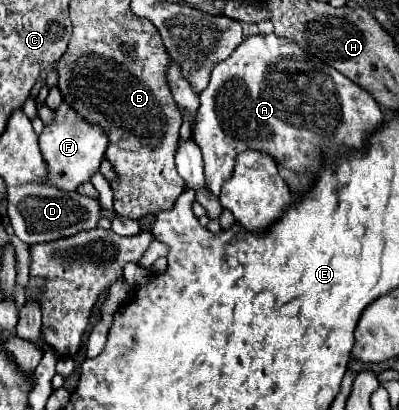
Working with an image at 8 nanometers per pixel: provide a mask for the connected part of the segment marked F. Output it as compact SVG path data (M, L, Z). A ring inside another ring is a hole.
M60 104L56 110L56 120L44 126L40 134L40 150L48 164L48 178L52 184L64 190L76 190L80 184L88 182L94 172L98 172L100 162L104 160L104 152L108 148L108 138L96 126L88 126L68 104Z

